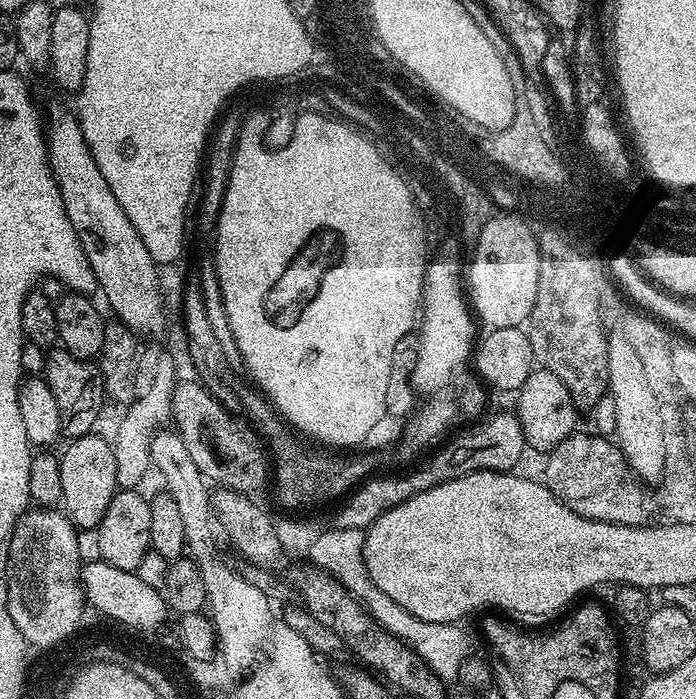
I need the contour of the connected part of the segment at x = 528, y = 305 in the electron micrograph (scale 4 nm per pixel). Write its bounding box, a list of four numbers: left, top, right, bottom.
[466,214,539,329]

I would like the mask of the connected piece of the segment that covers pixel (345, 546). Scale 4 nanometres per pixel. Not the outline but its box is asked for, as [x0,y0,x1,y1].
[306,528,468,682]

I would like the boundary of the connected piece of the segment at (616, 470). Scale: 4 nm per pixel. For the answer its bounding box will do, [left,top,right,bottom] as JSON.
[542,432,650,525]

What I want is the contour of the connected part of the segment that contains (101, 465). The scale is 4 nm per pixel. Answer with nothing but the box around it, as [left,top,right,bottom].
[60,435,118,530]

